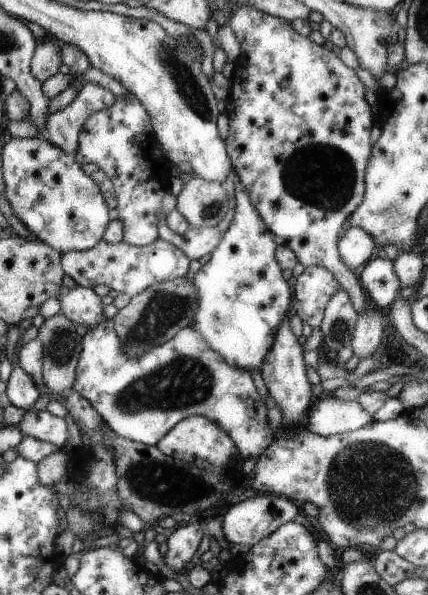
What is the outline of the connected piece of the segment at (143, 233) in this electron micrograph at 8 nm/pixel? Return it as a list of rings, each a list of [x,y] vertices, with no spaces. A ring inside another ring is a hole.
[[[130,94],[116,98],[110,107],[89,115],[74,155],[81,165],[95,163],[101,167],[114,184],[118,221],[124,226],[123,240],[131,246],[154,242],[165,215],[178,206],[178,197],[168,190],[176,165],[166,157],[143,103]]]

